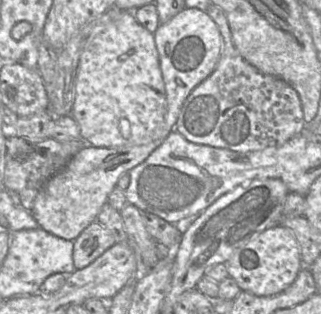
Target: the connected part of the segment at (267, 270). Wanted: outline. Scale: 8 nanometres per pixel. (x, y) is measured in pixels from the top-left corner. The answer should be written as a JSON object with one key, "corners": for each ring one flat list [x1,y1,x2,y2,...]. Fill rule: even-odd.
{"corners":[[277,224,253,237,226,262,230,277,241,288,256,296,274,296,286,290,303,267,299,244,293,231]]}

